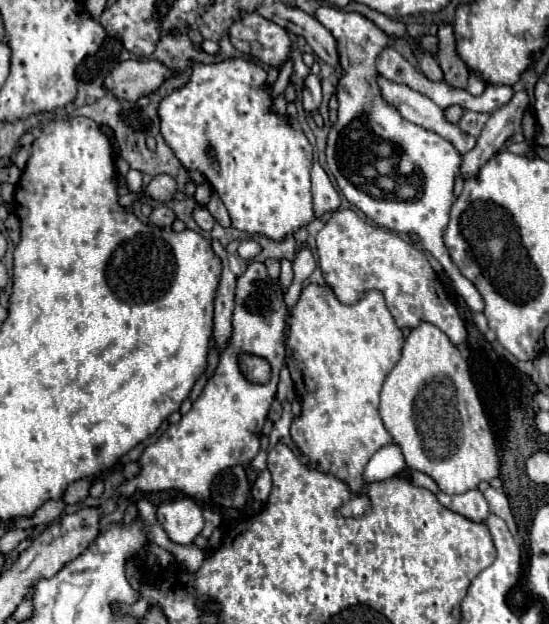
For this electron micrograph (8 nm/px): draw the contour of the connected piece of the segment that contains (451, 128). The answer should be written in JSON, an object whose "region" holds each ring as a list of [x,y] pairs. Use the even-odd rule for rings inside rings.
{"region":[[[380,75],[380,91],[384,91],[384,99],[388,99],[388,103],[392,103],[392,107],[396,107],[400,115],[404,115],[404,119],[428,131],[436,131],[444,139],[452,141],[452,145],[460,153],[466,153],[476,145],[476,139],[462,133],[456,125],[450,125],[444,119],[444,111],[436,103],[432,103],[426,95],[410,89],[408,85],[388,81],[382,75]]]}

